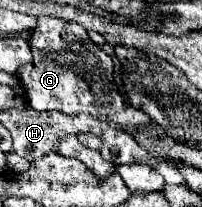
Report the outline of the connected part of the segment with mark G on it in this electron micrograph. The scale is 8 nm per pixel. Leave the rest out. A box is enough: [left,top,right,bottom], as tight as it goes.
[18,17,156,127]

